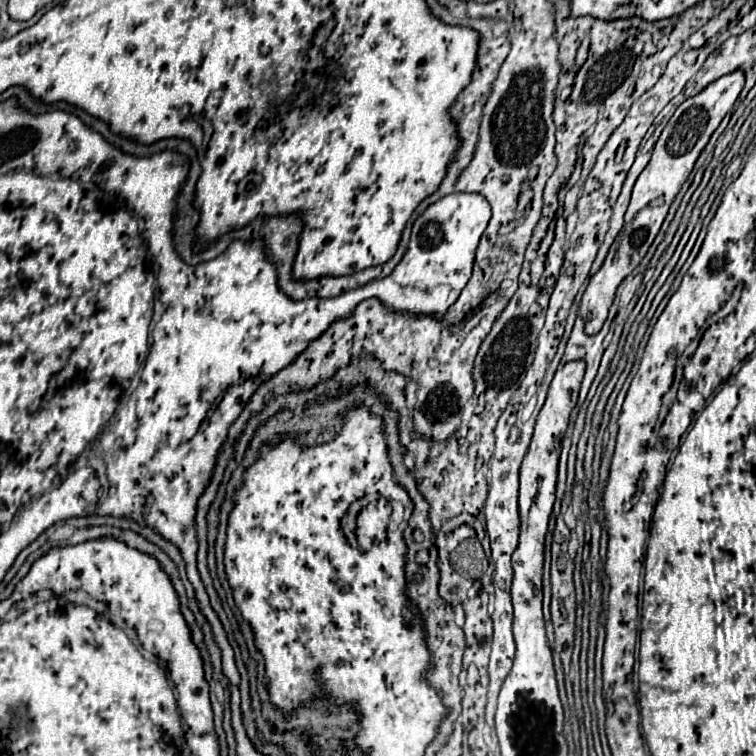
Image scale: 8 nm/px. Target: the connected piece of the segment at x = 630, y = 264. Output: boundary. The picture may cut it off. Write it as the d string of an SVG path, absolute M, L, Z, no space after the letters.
M731 72L727 76L721 76L719 80L711 82L701 94L687 98L681 106L677 106L677 110L669 118L665 130L661 132L661 136L655 144L651 162L637 178L637 184L635 184L633 196L631 196L631 204L625 214L625 224L623 224L615 244L611 246L611 250L603 262L603 268L591 278L587 290L581 298L579 314L585 322L585 334L593 336L601 330L603 322L607 320L607 312L609 312L611 302L615 298L617 286L623 282L625 276L629 276L639 266L639 262L647 254L649 246L653 244L653 240L655 240L655 236L667 216L671 202L675 200L683 182L691 174L699 154L703 152L703 148L707 146L707 142L711 138L711 134L717 130L717 126L721 124L725 114L733 108L739 92L743 90L743 84L745 84L743 72Z

